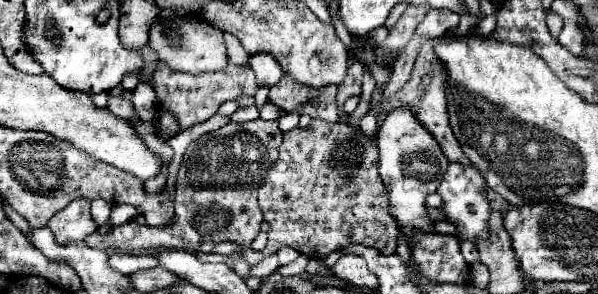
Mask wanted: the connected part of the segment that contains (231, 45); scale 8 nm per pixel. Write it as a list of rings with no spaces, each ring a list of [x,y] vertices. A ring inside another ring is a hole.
[[[225,32],[225,36],[227,36],[225,40],[227,40],[227,50],[229,50],[229,60],[235,62],[235,64],[247,64],[249,54],[243,50],[239,40],[233,34],[229,34],[229,32]]]

